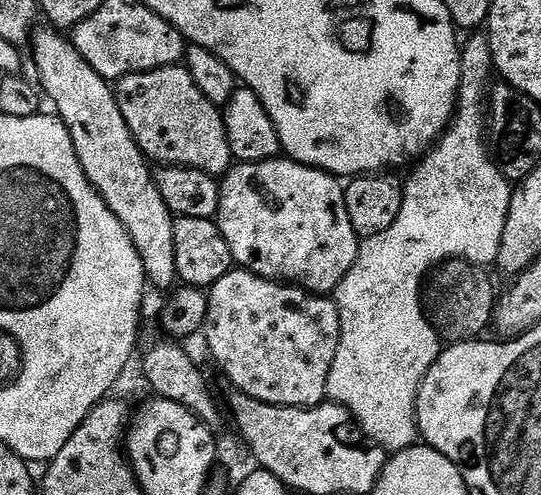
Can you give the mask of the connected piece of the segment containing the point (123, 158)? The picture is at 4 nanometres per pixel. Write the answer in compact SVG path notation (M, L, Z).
M38 27L31 37L33 64L37 67L36 79L40 91L47 97L48 103L50 100L57 107L54 108L56 115L67 126L83 174L103 198L111 214L123 222L123 230L127 230L145 267L148 283L152 287L154 284L157 288L172 289L177 280L173 238L175 217L159 194L154 173L149 173L150 161L133 141L127 122L123 122L123 114L119 114L117 93L110 81L87 66L79 50L75 50L72 39L65 37L64 40L60 31L44 27Z

